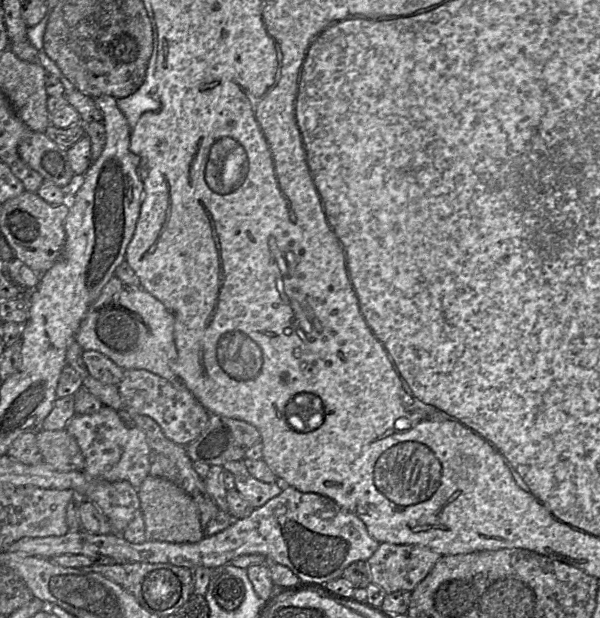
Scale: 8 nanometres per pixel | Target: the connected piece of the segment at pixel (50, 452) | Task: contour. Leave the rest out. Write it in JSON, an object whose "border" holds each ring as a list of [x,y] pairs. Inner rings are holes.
{"border":[[[66,429],[41,430],[35,435],[44,463],[61,472],[82,472],[84,468],[82,452],[75,438]]]}

